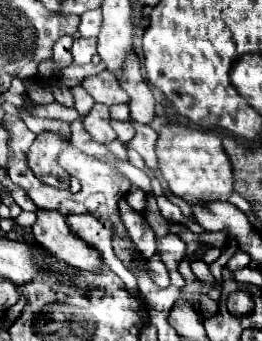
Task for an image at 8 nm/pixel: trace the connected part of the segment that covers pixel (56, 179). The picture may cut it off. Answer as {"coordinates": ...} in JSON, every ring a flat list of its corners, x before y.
{"coordinates":[[44,132,36,136,30,152,28,152,28,164,32,172,44,182,60,190,70,188,70,176,60,168,58,164,58,152,66,146,66,138,56,136,52,132]]}

